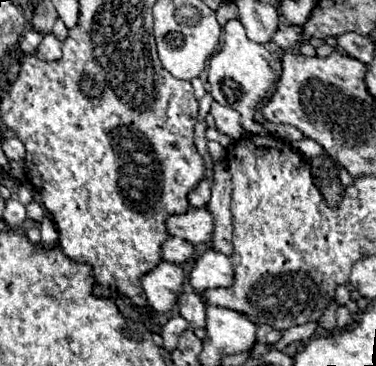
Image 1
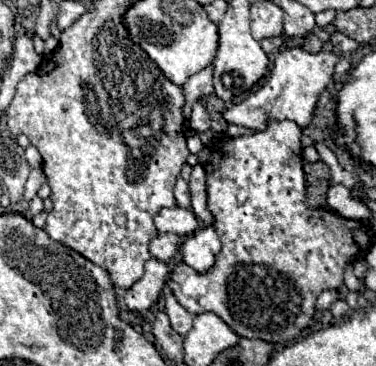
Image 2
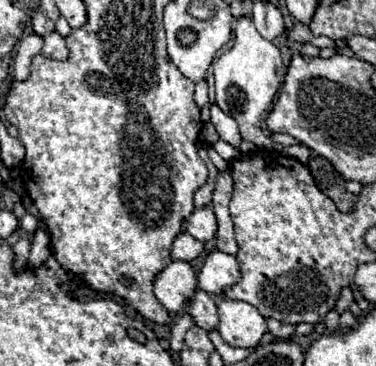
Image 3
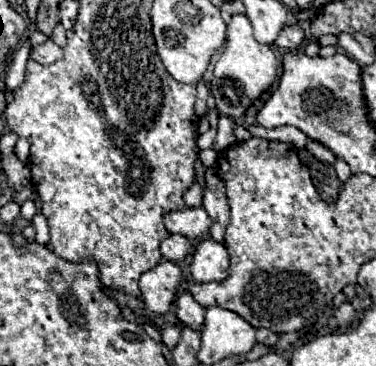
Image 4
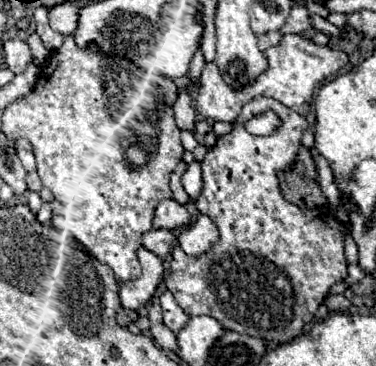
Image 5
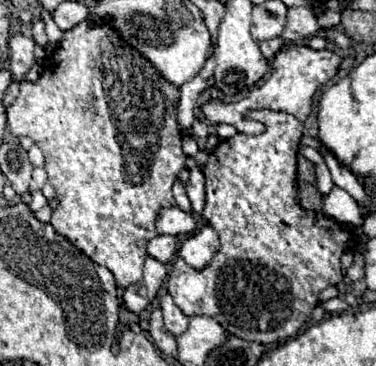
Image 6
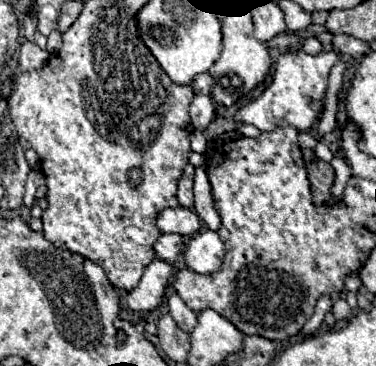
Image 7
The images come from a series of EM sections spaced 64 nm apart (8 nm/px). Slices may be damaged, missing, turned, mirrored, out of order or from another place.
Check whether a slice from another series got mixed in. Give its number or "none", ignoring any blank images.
none

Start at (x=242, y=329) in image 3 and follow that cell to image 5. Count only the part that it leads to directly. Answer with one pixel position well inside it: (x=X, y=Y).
(x=195, y=341)

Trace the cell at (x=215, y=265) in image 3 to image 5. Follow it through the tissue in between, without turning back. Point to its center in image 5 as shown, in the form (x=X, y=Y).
(x=199, y=238)

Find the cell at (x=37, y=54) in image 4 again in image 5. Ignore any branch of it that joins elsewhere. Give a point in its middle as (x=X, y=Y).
(x=17, y=53)

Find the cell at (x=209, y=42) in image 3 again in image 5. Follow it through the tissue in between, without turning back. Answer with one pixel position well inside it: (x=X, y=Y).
(x=154, y=32)

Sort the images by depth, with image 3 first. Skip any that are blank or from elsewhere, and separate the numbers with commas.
3, 1, 4, 7, 2, 6, 5

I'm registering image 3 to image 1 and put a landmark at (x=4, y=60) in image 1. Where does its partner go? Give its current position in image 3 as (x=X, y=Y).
(x=6, y=60)

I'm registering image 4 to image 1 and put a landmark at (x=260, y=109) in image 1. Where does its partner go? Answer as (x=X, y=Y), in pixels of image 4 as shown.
(x=260, y=115)

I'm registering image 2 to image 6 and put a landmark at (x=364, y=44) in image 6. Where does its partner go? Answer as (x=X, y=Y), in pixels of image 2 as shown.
(x=362, y=45)

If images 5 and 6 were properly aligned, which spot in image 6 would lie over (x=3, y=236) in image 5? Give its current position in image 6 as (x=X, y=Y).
(x=6, y=230)

